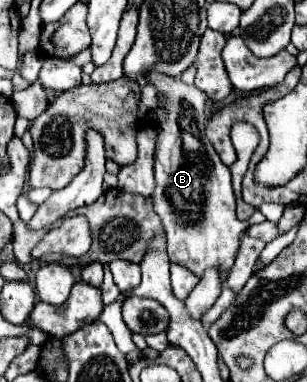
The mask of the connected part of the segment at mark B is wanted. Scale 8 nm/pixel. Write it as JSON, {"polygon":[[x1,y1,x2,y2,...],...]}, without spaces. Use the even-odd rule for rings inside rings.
{"polygon":[[165,74,145,76,157,86,159,94,165,94,165,110,169,112,167,122,161,122,159,126,155,150,155,192,151,194,155,212,167,232,169,258,171,262,191,270,195,276,203,276,207,268,217,268,221,282,227,282,245,228,253,223,262,223,266,218,259,210,246,221,237,220,235,216,231,172,205,136,203,110,207,96,199,88,183,84,179,78,167,78],[183,132,191,132,201,142,201,150,183,152]]}

